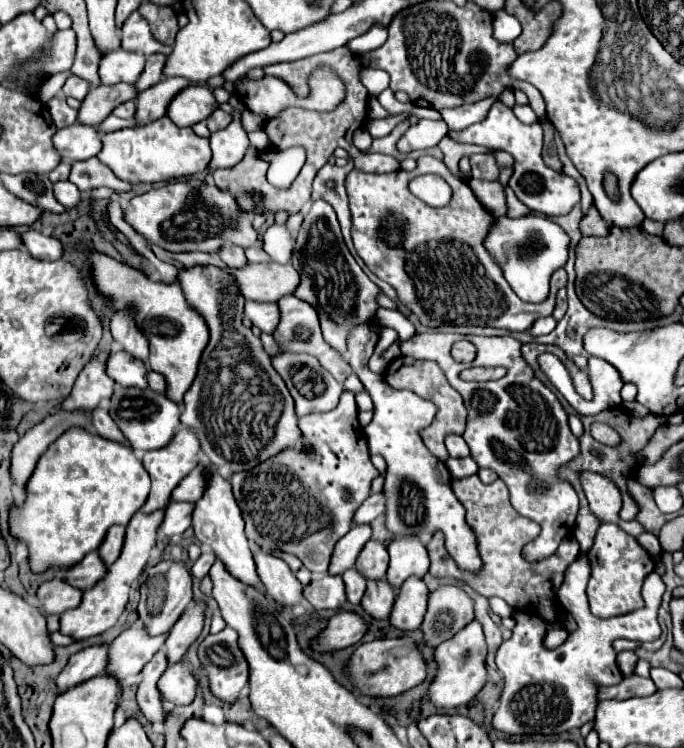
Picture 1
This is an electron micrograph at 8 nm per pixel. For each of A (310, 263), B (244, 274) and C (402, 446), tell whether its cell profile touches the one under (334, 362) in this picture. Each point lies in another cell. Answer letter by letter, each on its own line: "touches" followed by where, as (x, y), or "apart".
A: touches (318, 322)
B: touches (284, 295)
C: touches (347, 363)

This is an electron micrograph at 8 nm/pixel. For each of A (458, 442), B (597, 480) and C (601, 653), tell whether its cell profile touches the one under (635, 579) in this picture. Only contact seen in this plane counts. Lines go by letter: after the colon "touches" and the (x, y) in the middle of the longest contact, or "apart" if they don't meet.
A: apart
B: touches (619, 527)
C: touches (616, 615)

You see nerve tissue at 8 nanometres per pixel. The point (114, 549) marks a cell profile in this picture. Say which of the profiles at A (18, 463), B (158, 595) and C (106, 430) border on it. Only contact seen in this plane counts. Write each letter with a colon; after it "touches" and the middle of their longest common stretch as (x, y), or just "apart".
A: apart
B: apart
C: apart

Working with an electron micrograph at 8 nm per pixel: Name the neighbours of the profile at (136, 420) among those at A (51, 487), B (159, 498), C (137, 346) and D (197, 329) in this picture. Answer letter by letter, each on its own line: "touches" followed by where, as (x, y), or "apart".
A: touches (132, 448)
B: touches (164, 445)
C: apart
D: touches (172, 401)

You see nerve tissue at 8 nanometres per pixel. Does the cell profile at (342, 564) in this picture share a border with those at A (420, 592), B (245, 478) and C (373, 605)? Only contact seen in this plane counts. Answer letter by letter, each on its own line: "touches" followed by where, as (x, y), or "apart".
A: apart
B: touches (334, 546)
C: apart

